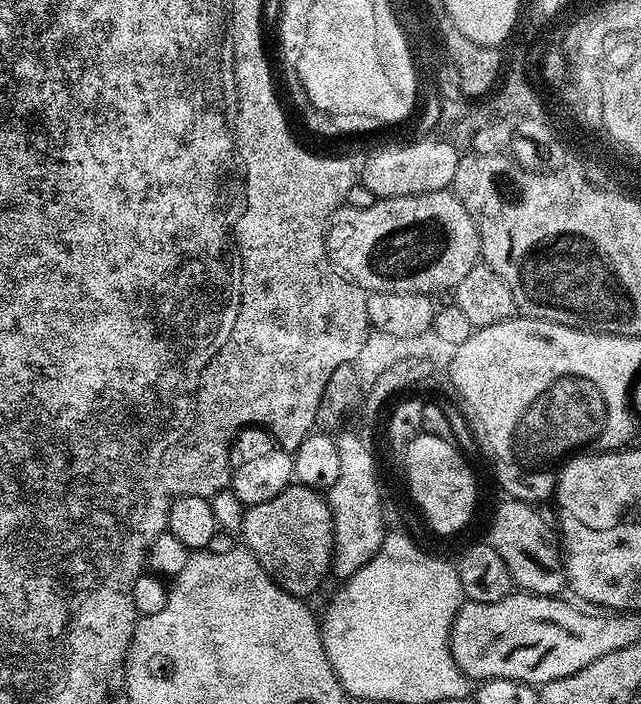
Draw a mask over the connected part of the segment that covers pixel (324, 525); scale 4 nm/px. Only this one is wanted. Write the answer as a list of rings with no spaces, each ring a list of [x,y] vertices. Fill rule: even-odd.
[[[293,486],[278,498],[266,502],[262,506],[247,509],[244,514],[243,547],[252,553],[252,557],[264,568],[264,572],[283,592],[289,592],[297,598],[309,598],[320,588],[324,575],[330,572],[334,564],[334,537],[332,534],[332,512],[328,509],[328,501],[319,492],[310,488]]]

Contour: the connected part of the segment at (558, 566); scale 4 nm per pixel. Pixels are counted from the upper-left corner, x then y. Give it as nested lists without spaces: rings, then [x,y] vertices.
[[[515,498],[506,500],[492,520],[488,540],[506,562],[517,589],[535,596],[559,597],[567,585],[560,540],[555,529],[551,529],[543,516],[528,504]]]

